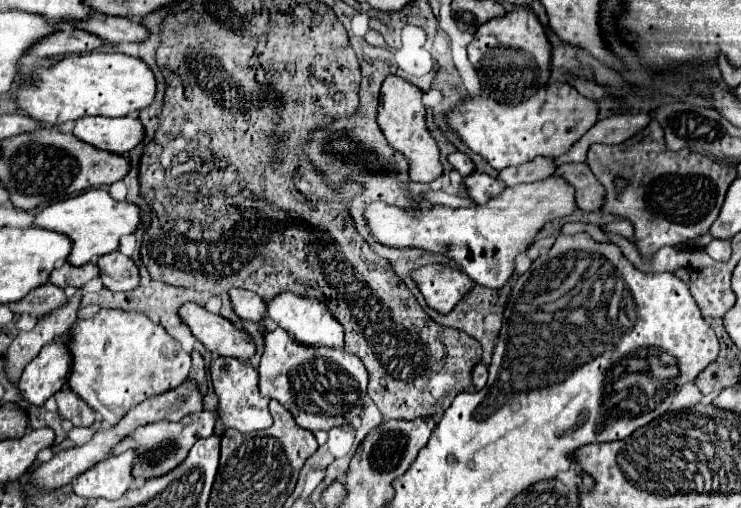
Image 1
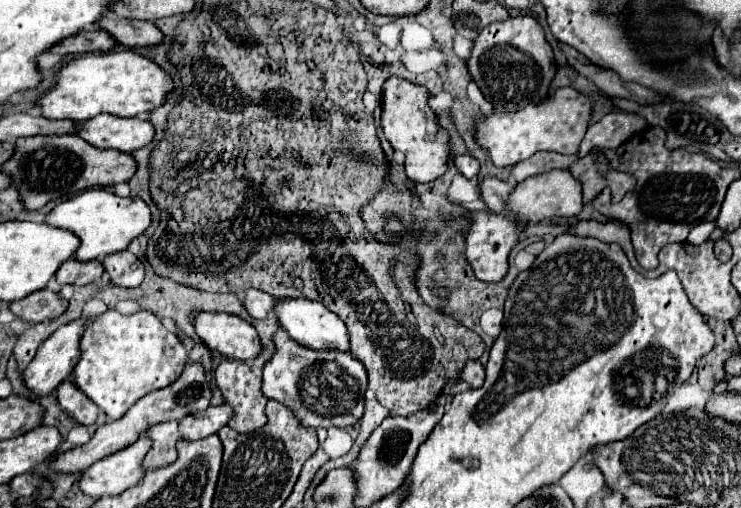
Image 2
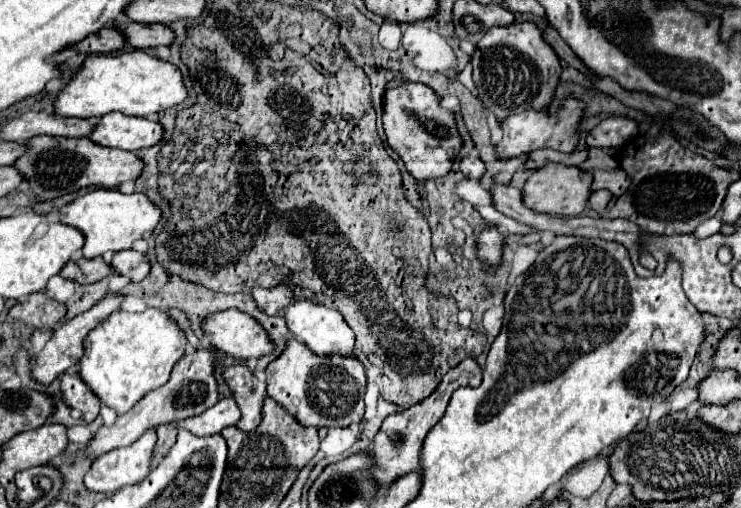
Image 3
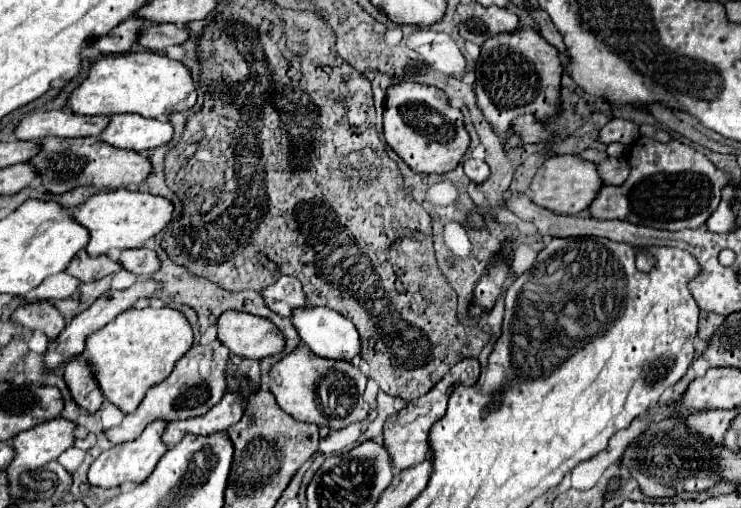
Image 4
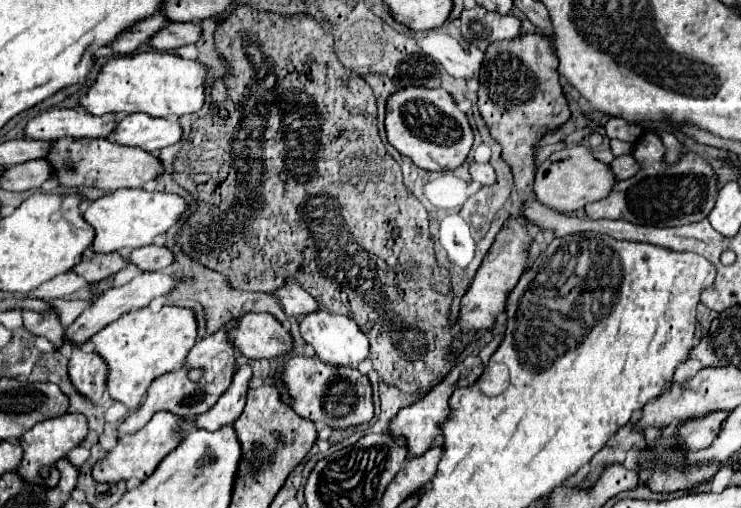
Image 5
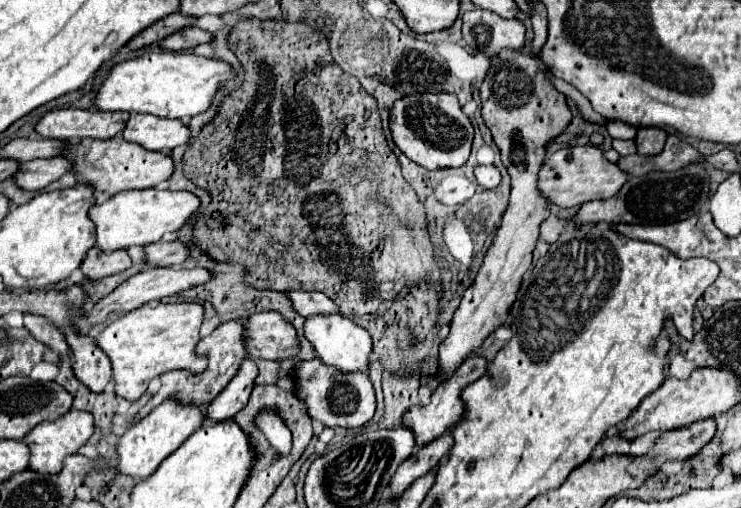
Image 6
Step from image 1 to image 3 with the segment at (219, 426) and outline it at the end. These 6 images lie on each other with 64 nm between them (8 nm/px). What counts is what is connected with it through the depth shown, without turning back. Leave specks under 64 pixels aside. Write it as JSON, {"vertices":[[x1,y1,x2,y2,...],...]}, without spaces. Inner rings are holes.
{"vertices":[[234,364,222,368,222,378,236,400,242,418,236,428,242,432,250,432,260,424,260,412,266,396,266,384,260,382,244,364]]}

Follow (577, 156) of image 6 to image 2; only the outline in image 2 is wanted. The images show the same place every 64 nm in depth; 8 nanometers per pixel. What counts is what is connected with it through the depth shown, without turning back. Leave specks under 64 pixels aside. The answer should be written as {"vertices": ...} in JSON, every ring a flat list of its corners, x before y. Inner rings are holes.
{"vertices":[[552,170,544,176,536,176,532,180,524,180,516,184,516,188,510,192,508,202,502,212,492,210,480,210,480,212,468,212,470,226,464,228,464,240,466,240,466,262,472,266,472,272,478,280,496,284,508,274,508,256,510,250,522,240,518,224,538,224,544,218,574,218,582,210,582,198,580,198,580,184,572,180,572,174,568,170]]}

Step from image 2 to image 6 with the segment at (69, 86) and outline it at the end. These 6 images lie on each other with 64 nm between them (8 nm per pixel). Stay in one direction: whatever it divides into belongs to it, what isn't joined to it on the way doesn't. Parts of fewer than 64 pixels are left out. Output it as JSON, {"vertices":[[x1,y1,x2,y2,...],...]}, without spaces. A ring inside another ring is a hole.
{"vertices":[[144,52,138,58,118,62,102,82,94,106,102,112,144,112,160,118,188,120,210,108,222,82,234,78,226,62,200,58,190,52]]}

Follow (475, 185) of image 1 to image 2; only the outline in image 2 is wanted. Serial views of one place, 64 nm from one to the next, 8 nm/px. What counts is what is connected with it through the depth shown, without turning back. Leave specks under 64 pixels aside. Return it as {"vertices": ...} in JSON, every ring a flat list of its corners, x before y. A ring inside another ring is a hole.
{"vertices":[[486,176,486,178,478,180,478,188,480,188,482,202,490,210,500,210,500,208,504,208,504,200,508,198,508,192,512,192,514,184,506,182,506,180,498,180,498,178]]}

